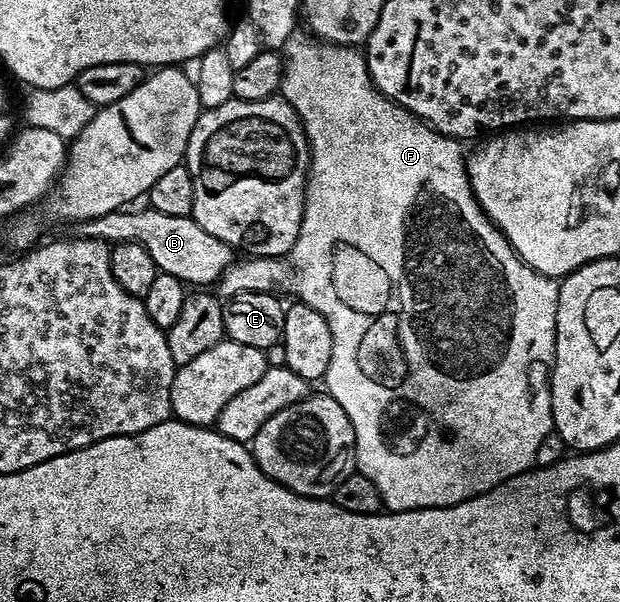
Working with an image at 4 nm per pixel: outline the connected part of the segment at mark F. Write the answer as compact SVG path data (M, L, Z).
M293 35L282 46L284 77L279 92L300 116L304 134L308 136L310 156L308 179L304 182L304 214L290 254L290 269L300 296L297 298L324 316L332 340L330 359L322 378L323 388L336 400L338 407L346 411L346 419L350 419L350 427L354 427L356 469L370 479L387 512L441 509L469 501L533 468L542 439L554 431L550 387L560 281L530 268L484 214L468 182L466 149L461 142L437 133L431 125L425 125L419 117L382 96L368 76L363 52L346 45L329 45L311 35L303 36Z

